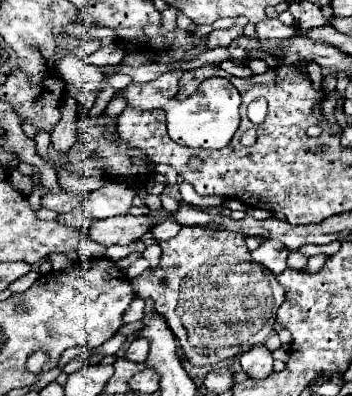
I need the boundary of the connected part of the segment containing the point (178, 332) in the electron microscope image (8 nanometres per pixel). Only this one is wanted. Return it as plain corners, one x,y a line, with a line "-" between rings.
182,227
176,237
162,241
160,247
162,247
160,267
146,269
140,277
130,279
130,285
134,287
138,297
154,301
158,313
166,319
174,337
186,337
186,329
182,329
182,321
178,321
178,285
182,285
182,277
186,277
186,273
194,273
198,265
206,265
206,261
218,261
218,257
234,257
234,261
252,261
252,257
250,251
246,249
242,233
210,227

